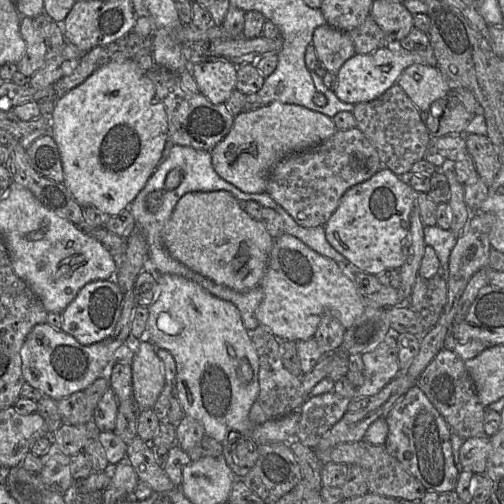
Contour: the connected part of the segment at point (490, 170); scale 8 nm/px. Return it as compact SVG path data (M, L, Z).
M465 134L465 141L478 176L489 187L502 165L494 145L487 135Z

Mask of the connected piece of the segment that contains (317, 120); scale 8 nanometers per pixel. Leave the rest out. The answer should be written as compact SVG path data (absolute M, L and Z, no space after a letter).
M274 101L234 117L228 134L210 151L212 166L223 180L242 192L264 193L268 175L279 161L315 148L336 131L333 118L304 106Z

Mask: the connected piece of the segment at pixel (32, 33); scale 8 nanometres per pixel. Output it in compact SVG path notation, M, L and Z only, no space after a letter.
M23 16L19 29L25 41L25 53L16 64L17 71L30 78L43 66L48 44L35 29L32 18Z

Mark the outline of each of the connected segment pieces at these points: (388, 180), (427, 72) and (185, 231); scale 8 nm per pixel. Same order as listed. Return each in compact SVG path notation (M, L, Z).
M382 167L370 179L349 188L325 224L325 236L329 244L361 271L378 275L387 270L399 270L407 258L409 247L410 215L416 204L416 192L406 180L389 168Z
M412 64L405 68L397 80L420 111L430 110L433 101L446 96L450 88L437 67Z
M223 190L183 195L161 230L161 238L172 258L216 284L241 293L260 286L275 242L263 224L250 217L241 208L241 202Z

